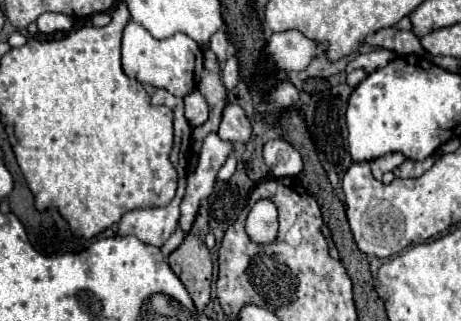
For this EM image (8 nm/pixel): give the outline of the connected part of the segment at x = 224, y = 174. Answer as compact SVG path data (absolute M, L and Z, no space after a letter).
M229 157L229 159L225 161L225 165L219 169L217 179L219 179L219 181L229 181L231 175L235 173L235 167L237 167L237 159L235 159L235 157Z

